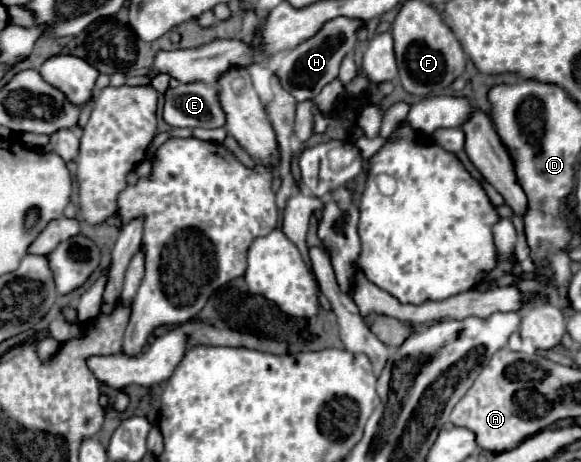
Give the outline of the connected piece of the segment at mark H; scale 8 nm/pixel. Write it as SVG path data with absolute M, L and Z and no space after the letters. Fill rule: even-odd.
M336 17L334 21L328 21L310 41L304 41L298 45L298 49L290 51L282 59L282 77L284 77L284 89L290 91L296 101L314 99L324 85L328 85L334 77L338 77L340 61L346 53L354 51L356 45L356 31L362 25L362 21L346 21L346 17Z

